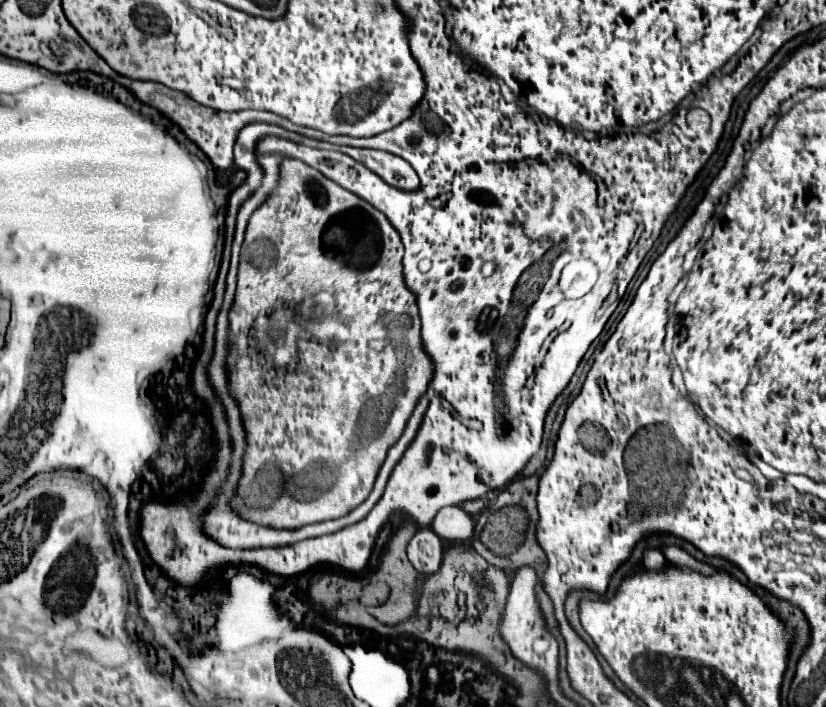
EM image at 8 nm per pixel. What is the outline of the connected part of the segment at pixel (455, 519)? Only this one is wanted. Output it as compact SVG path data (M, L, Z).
M460 505L444 507L436 513L430 529L444 541L468 541L474 535L476 519Z

